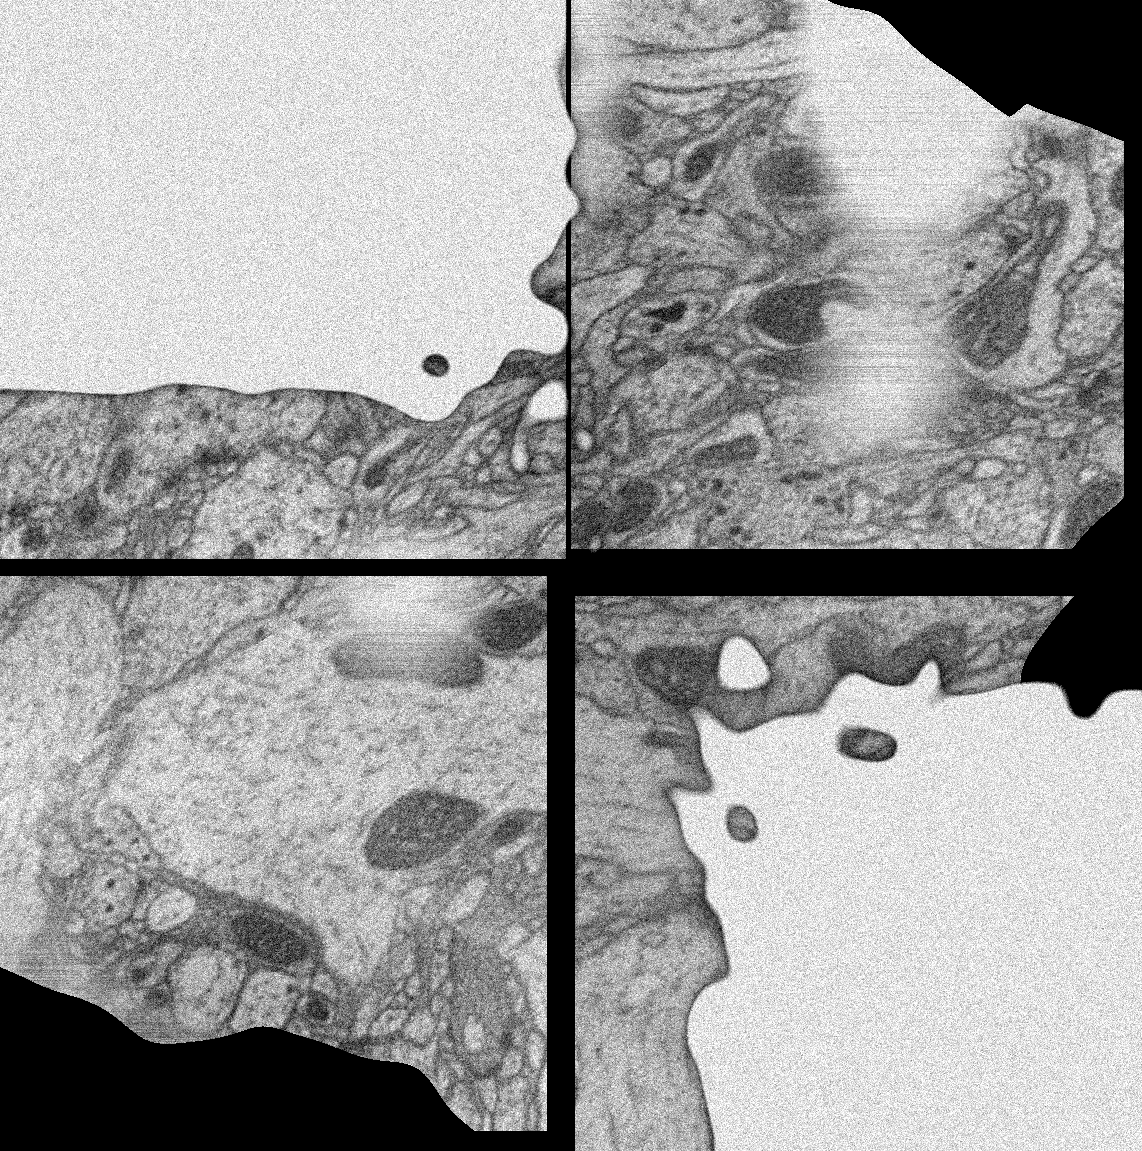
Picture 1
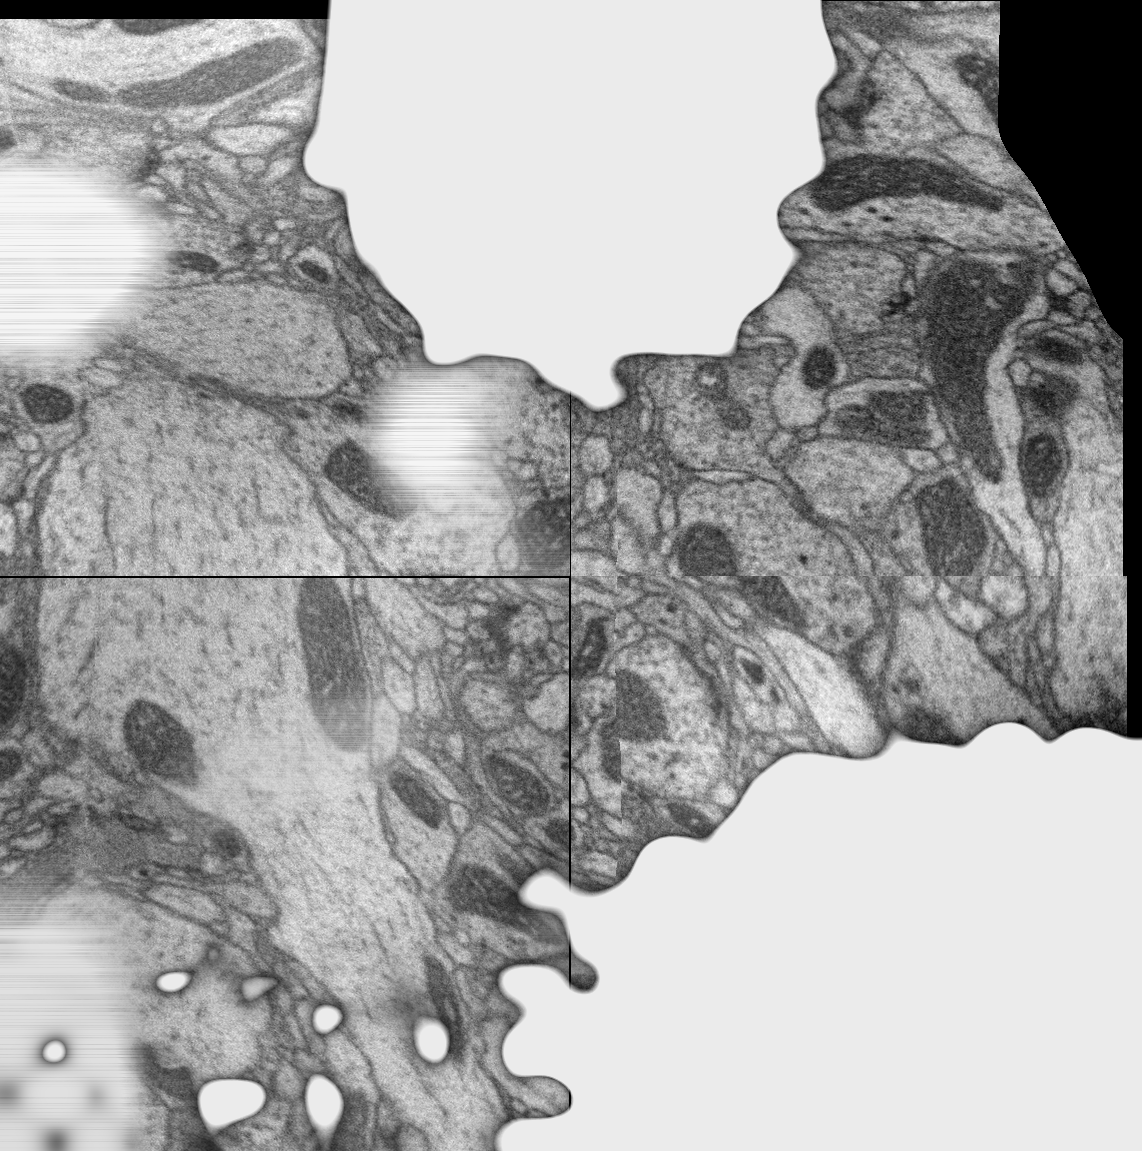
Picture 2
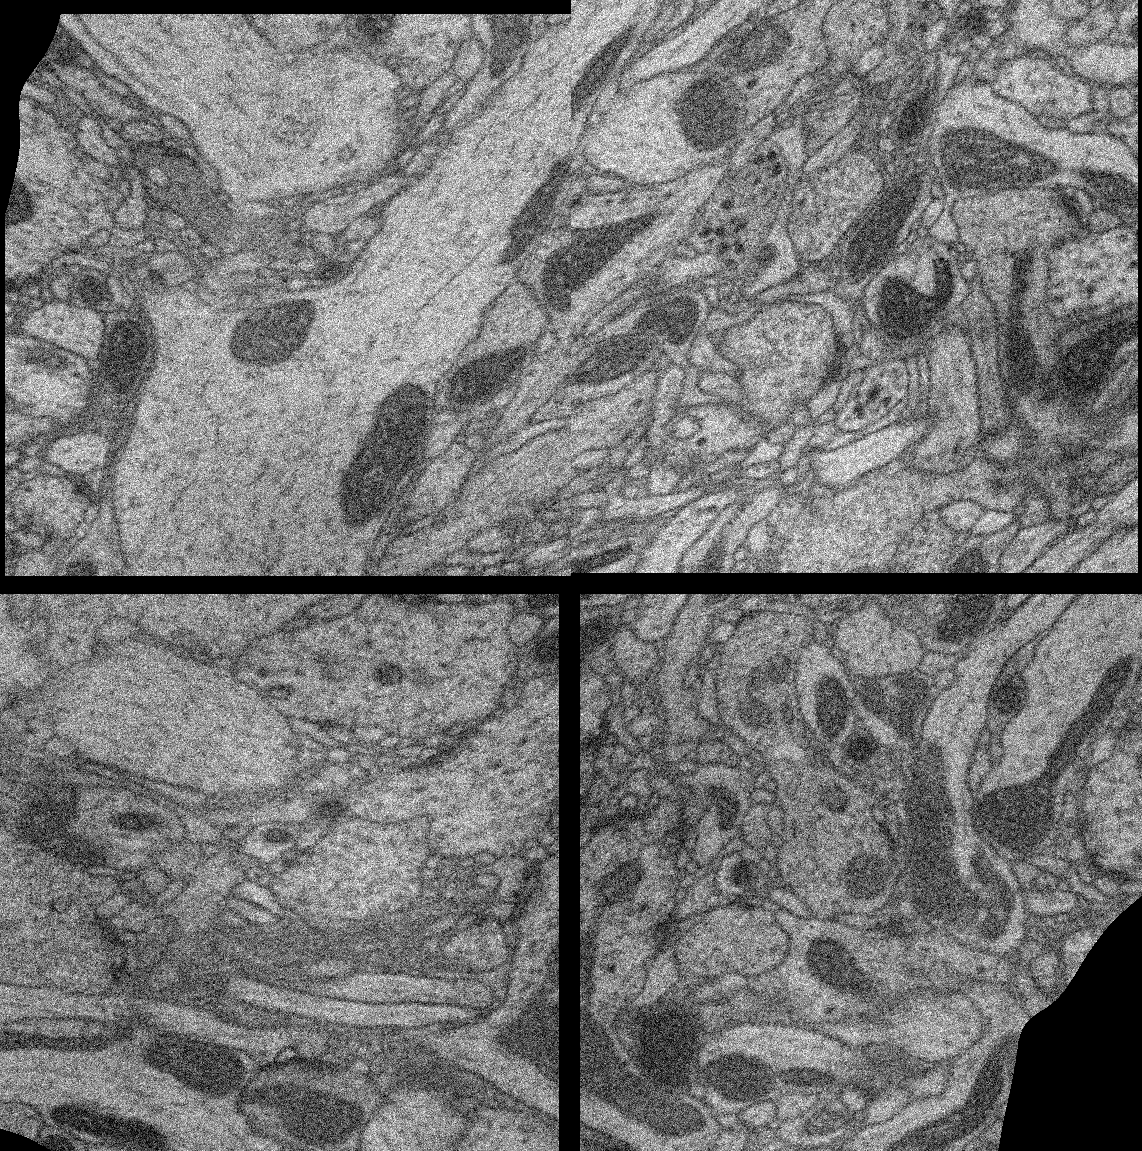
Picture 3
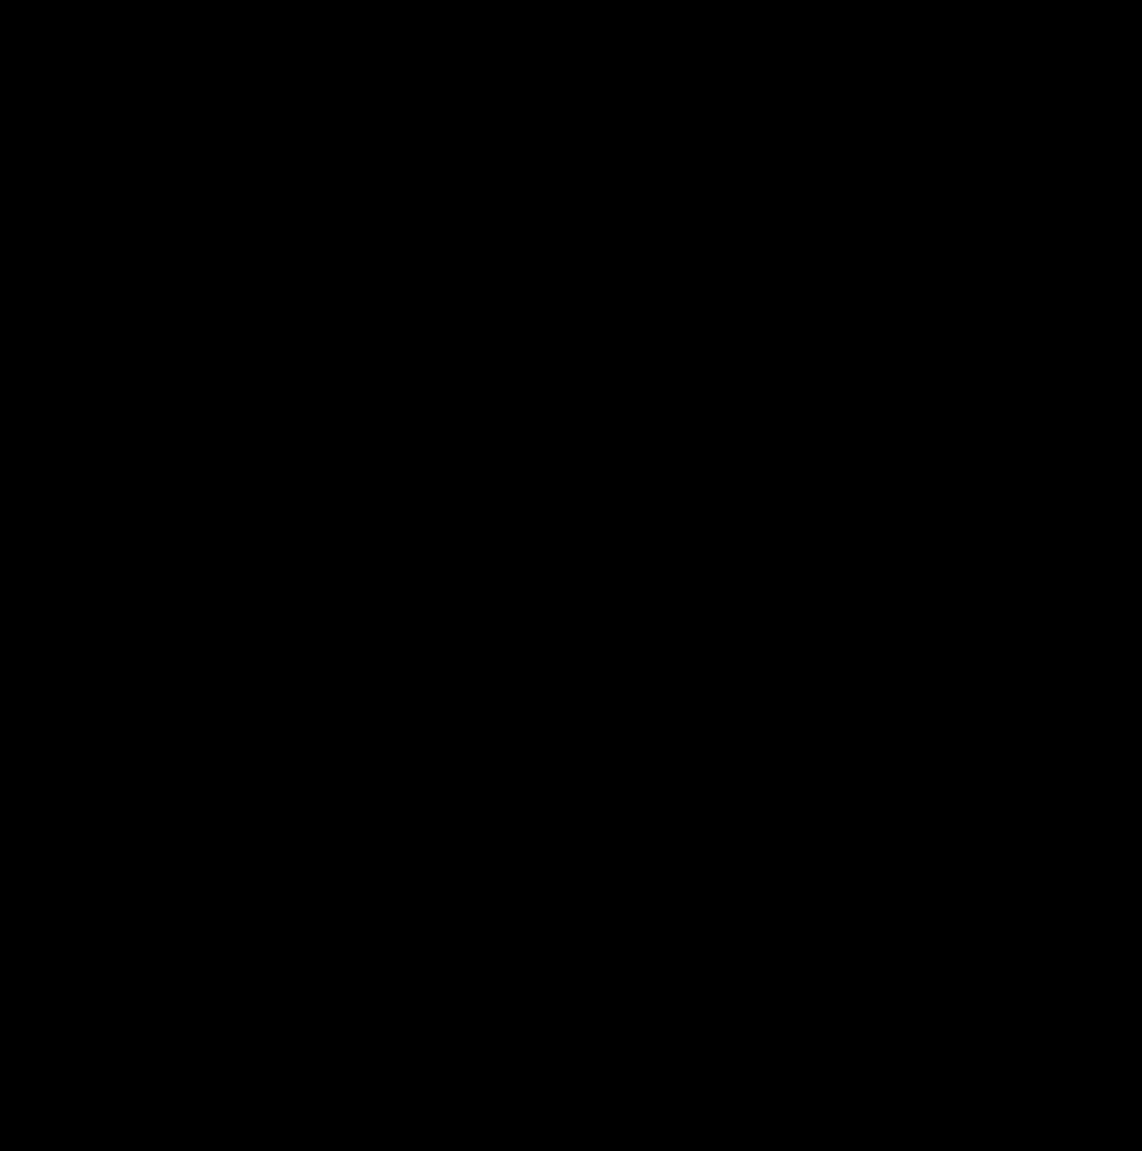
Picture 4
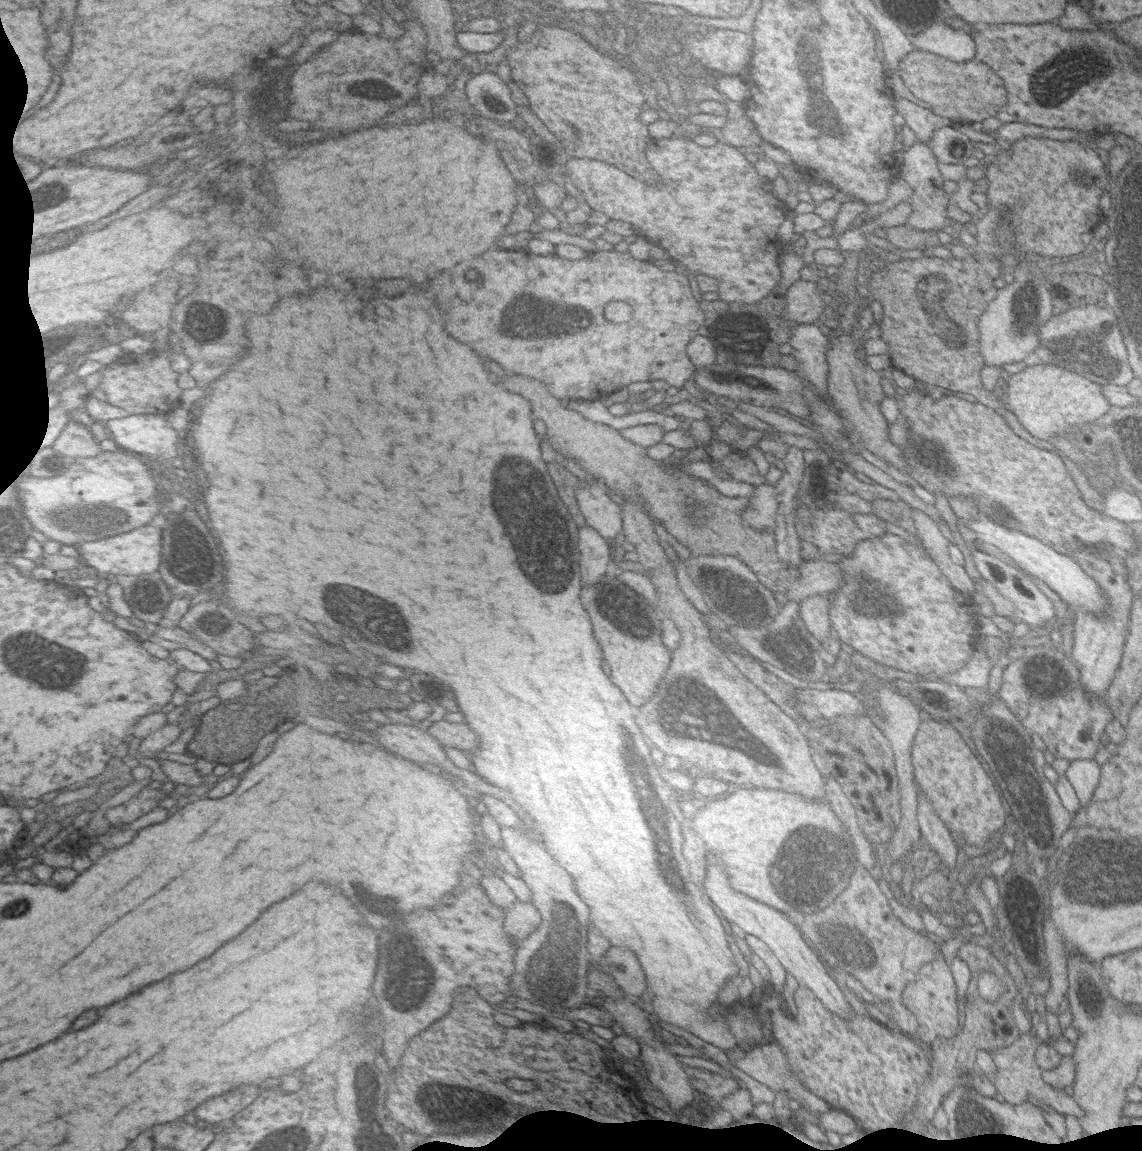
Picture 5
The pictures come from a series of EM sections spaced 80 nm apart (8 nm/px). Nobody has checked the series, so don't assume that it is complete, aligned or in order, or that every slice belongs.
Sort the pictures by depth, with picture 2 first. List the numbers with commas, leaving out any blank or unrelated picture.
2, 5, 3, 1

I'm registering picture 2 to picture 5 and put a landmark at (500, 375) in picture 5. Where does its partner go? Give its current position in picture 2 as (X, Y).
(319, 510)

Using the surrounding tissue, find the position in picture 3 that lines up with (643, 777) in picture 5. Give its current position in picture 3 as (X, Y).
(549, 205)

